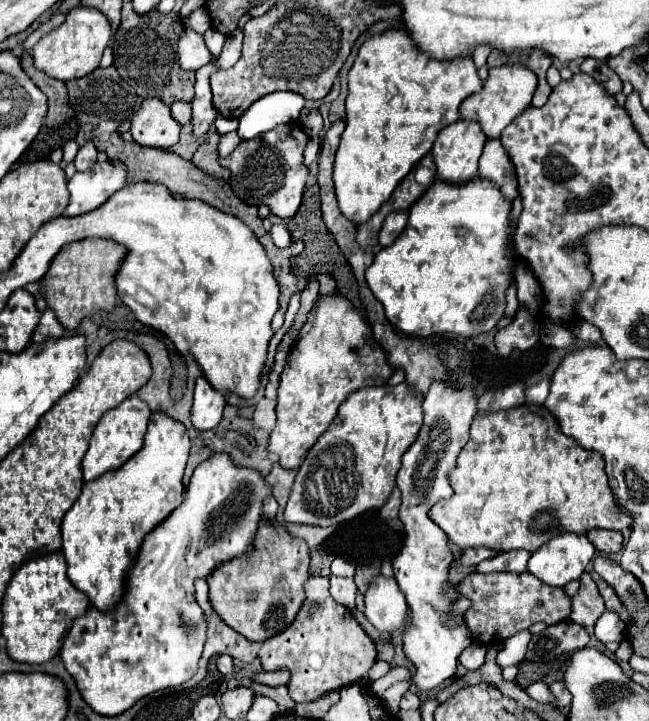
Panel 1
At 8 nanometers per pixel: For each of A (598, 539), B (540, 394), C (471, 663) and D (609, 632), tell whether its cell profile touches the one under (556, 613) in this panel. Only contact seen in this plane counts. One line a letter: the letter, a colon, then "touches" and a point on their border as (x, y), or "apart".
A: apart
B: apart
C: touches (481, 643)
D: apart

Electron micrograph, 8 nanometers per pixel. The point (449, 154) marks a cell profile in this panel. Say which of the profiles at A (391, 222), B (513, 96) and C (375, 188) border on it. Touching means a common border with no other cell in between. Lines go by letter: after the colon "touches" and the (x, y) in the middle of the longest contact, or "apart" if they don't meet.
A: apart
B: touches (477, 124)
C: touches (441, 130)

